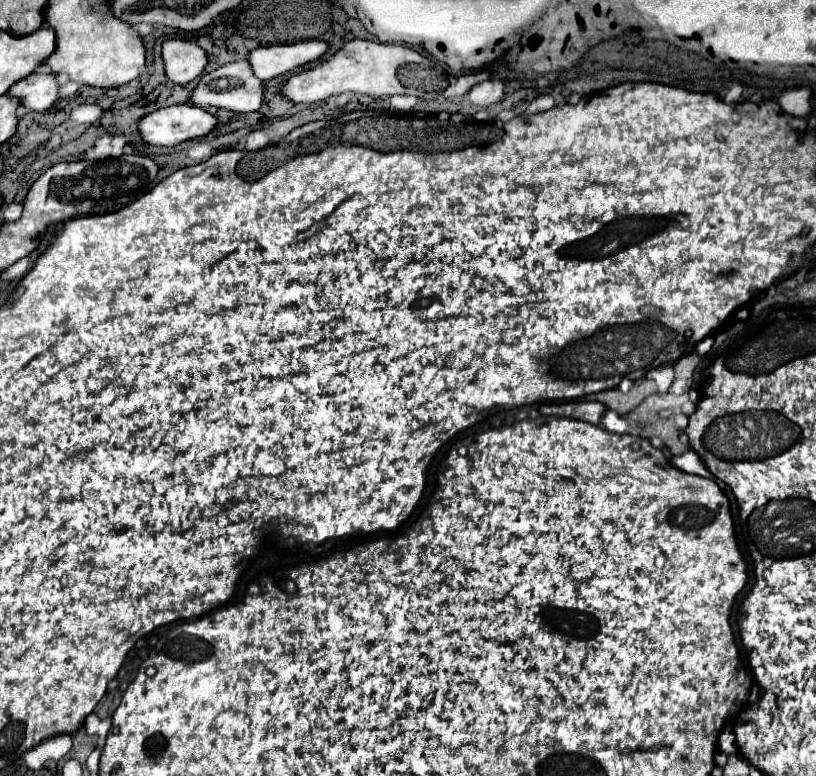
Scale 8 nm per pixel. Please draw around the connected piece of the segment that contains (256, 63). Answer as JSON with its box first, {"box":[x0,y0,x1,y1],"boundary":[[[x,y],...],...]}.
{"box":[246,40,328,80],"boundary":[[[322,40],[272,44],[272,46],[254,48],[246,56],[246,62],[250,64],[256,78],[270,80],[270,78],[276,78],[298,66],[316,62],[326,50],[328,50],[328,44]]]}

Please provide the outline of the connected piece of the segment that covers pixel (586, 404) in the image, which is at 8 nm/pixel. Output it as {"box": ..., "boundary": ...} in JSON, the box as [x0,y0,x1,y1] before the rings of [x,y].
{"box":[564,400,604,424],"boundary":[[[572,400],[564,404],[564,414],[576,420],[584,420],[590,424],[600,424],[600,418],[604,414],[604,404],[594,400]]]}

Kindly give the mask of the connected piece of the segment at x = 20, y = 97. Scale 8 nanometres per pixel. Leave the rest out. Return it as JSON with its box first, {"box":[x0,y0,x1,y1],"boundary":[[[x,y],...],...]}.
{"box":[6,72,58,112],"boundary":[[[32,72],[24,80],[18,80],[16,84],[12,84],[6,96],[16,98],[20,106],[32,112],[44,112],[52,108],[52,104],[56,102],[56,92],[58,92],[58,82],[54,74]]]}

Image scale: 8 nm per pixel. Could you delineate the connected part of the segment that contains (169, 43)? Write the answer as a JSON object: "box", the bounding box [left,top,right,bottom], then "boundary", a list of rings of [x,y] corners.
{"box":[162,40,208,84],"boundary":[[[164,40],[162,42],[162,60],[164,74],[174,84],[188,84],[204,72],[208,62],[206,52],[188,40]]]}

